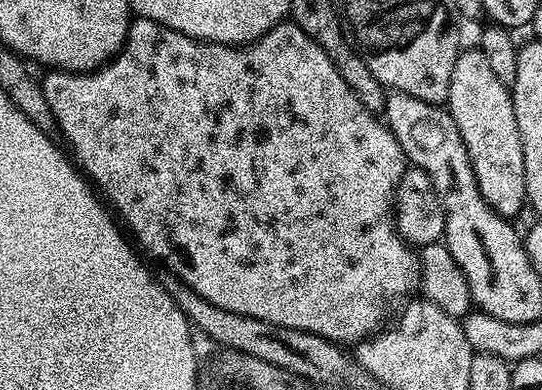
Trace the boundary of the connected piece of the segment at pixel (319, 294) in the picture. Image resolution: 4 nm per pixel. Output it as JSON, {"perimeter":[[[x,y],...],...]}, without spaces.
{"perimeter":[[[135,17],[127,32],[123,48],[107,64],[92,69],[90,73],[66,73],[64,69],[57,69],[44,72],[44,74],[44,77],[41,77],[44,97],[48,100],[49,111],[52,113],[54,124],[57,126],[58,131],[60,129],[63,132],[63,137],[67,140],[68,146],[66,145],[66,148],[69,150],[74,164],[82,170],[88,182],[110,202],[113,209],[113,204],[115,204],[116,210],[114,209],[114,212],[118,214],[121,221],[121,216],[123,216],[124,222],[122,221],[122,224],[125,226],[126,232],[133,238],[134,244],[148,258],[150,258],[149,256],[156,257],[164,265],[165,268],[163,269],[168,274],[179,278],[182,283],[192,288],[202,299],[213,303],[214,306],[224,308],[225,311],[237,312],[240,315],[252,316],[253,319],[265,319],[265,323],[273,323],[277,327],[293,327],[297,331],[309,331],[313,335],[321,335],[325,339],[334,341],[344,347],[351,347],[360,341],[367,340],[384,324],[382,321],[383,316],[387,313],[387,301],[393,300],[394,297],[404,296],[403,298],[406,298],[411,295],[406,295],[406,293],[413,291],[415,293],[420,288],[420,254],[403,240],[395,227],[395,210],[393,208],[395,189],[409,168],[409,162],[403,153],[401,143],[397,143],[397,139],[391,134],[386,124],[376,114],[370,113],[361,103],[361,99],[357,99],[357,95],[353,95],[353,91],[349,91],[349,83],[345,83],[345,79],[341,79],[341,75],[337,75],[337,67],[333,67],[329,55],[325,55],[325,51],[321,51],[321,47],[317,47],[317,43],[313,43],[313,39],[309,39],[309,35],[305,35],[305,31],[301,31],[301,27],[297,27],[294,21],[284,19],[271,28],[265,36],[258,37],[256,41],[250,43],[212,45],[210,41],[196,41],[195,38],[185,35],[181,31],[173,31],[153,19]]]}

